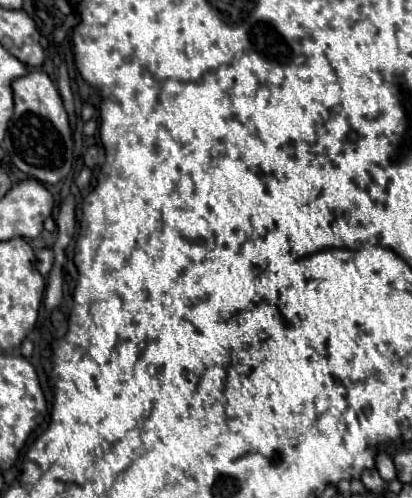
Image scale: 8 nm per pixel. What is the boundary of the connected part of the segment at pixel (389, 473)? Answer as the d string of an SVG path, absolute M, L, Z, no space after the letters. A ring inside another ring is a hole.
M380 452L380 454L376 456L376 470L380 472L380 476L382 476L386 482L390 482L390 480L396 478L396 468L394 468L394 464L392 464L392 458L390 458L386 452Z

